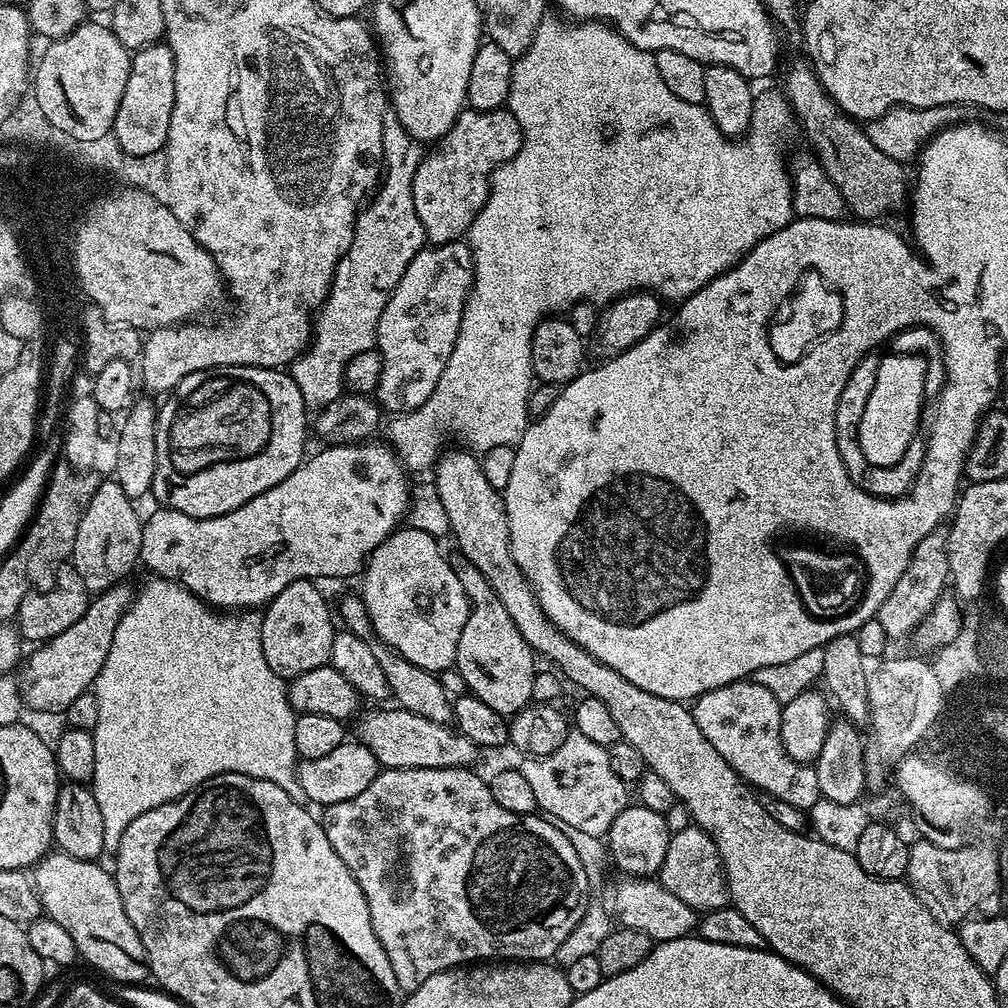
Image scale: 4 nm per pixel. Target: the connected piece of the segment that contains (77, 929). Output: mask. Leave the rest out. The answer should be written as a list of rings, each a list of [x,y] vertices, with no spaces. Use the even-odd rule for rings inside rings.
[[[52,850],[31,869],[30,879],[36,887],[43,915],[49,920],[58,922],[58,926],[62,926],[66,929],[66,934],[74,938],[74,946],[81,961],[93,964],[98,971],[105,972],[112,980],[121,980],[119,982],[121,985],[139,985],[147,981],[150,976],[148,955],[142,946],[142,938],[138,938],[138,930],[134,930],[134,922],[126,918],[126,910],[122,906],[122,894],[118,894],[115,875],[109,869],[107,872],[101,864],[95,860],[72,858],[70,854]]]

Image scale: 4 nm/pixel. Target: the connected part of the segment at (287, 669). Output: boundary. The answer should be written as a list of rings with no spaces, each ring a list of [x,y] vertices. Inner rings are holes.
[[[295,580],[282,590],[263,609],[260,618],[262,650],[266,654],[266,666],[274,670],[285,682],[306,674],[306,670],[325,667],[332,658],[332,639],[336,636],[337,625],[332,625],[334,612],[328,609],[322,593],[310,580]]]

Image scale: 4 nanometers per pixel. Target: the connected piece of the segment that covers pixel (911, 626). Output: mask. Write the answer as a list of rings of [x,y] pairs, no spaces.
[[[937,530],[926,534],[926,538],[918,542],[902,578],[898,578],[898,586],[890,590],[886,602],[882,602],[875,614],[875,620],[882,622],[882,630],[886,630],[889,641],[896,642],[903,636],[911,637],[916,627],[926,618],[926,614],[930,614],[930,610],[940,601],[949,584],[948,538],[943,531]]]

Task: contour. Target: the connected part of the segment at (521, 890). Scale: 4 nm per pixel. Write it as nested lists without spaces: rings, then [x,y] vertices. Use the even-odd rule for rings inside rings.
[[[471,767],[467,768],[385,768],[379,772],[374,778],[374,782],[370,782],[370,786],[366,786],[366,790],[362,790],[362,794],[358,794],[358,798],[347,800],[346,802],[338,802],[337,804],[329,804],[324,809],[322,823],[324,825],[324,833],[326,838],[330,838],[330,846],[334,846],[334,854],[338,854],[338,858],[342,858],[342,862],[346,862],[346,866],[350,870],[352,877],[356,879],[358,884],[362,886],[362,892],[366,894],[366,904],[370,906],[370,920],[374,934],[380,942],[382,942],[382,950],[386,950],[386,958],[390,958],[390,966],[394,966],[394,978],[398,978],[398,986],[401,993],[407,994],[418,990],[418,986],[422,986],[422,982],[426,982],[426,978],[432,977],[439,972],[449,972],[451,968],[461,966],[472,966],[477,962],[548,962],[553,959],[555,951],[562,942],[566,941],[570,932],[574,930],[574,926],[578,925],[582,916],[587,910],[590,901],[590,893],[588,891],[586,873],[582,868],[582,863],[578,860],[578,854],[574,852],[574,847],[570,844],[570,840],[561,830],[550,825],[549,822],[543,820],[540,814],[530,816],[519,816],[518,814],[510,814],[510,810],[505,810],[503,806],[498,806],[498,802],[494,802],[494,794],[490,794],[488,789],[488,780],[485,777],[475,776]]]

